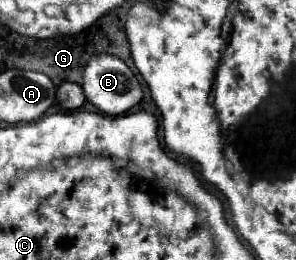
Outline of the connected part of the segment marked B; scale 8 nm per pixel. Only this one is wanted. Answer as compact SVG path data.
M96 54L90 58L90 62L84 68L82 88L88 102L92 102L102 114L108 114L108 116L120 116L128 112L132 106L136 106L144 98L142 84L134 76L134 72L120 58L110 54Z

